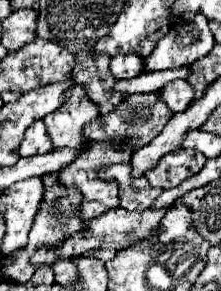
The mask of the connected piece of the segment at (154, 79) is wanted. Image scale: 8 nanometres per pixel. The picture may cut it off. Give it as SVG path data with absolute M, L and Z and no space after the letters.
M181 66L175 70L165 70L165 72L153 72L153 74L145 74L141 72L137 78L129 78L129 80L121 80L113 86L113 90L123 92L123 94L133 94L133 92L157 92L161 90L165 84L169 84L171 80L177 78L187 78L191 72L191 66Z

